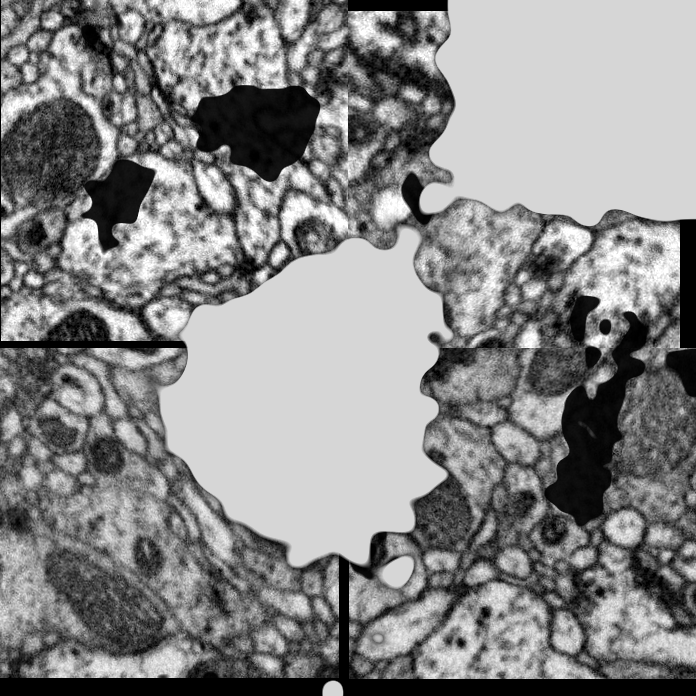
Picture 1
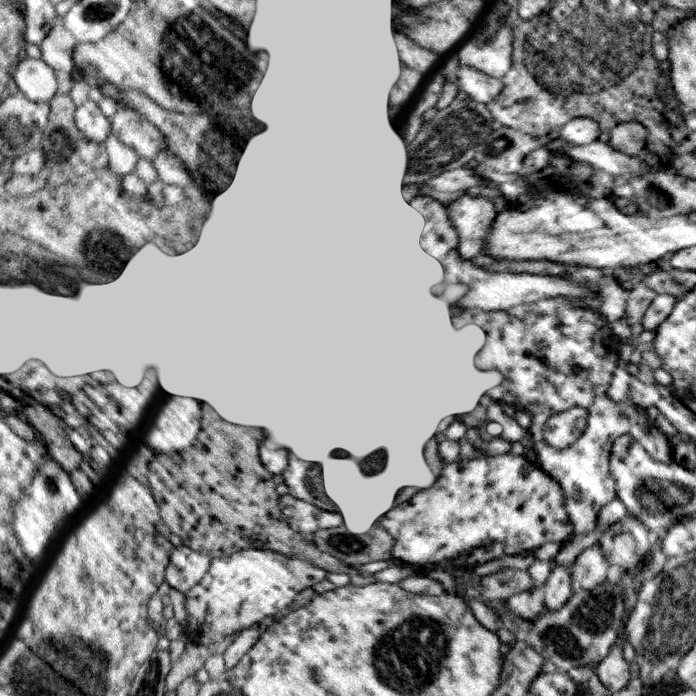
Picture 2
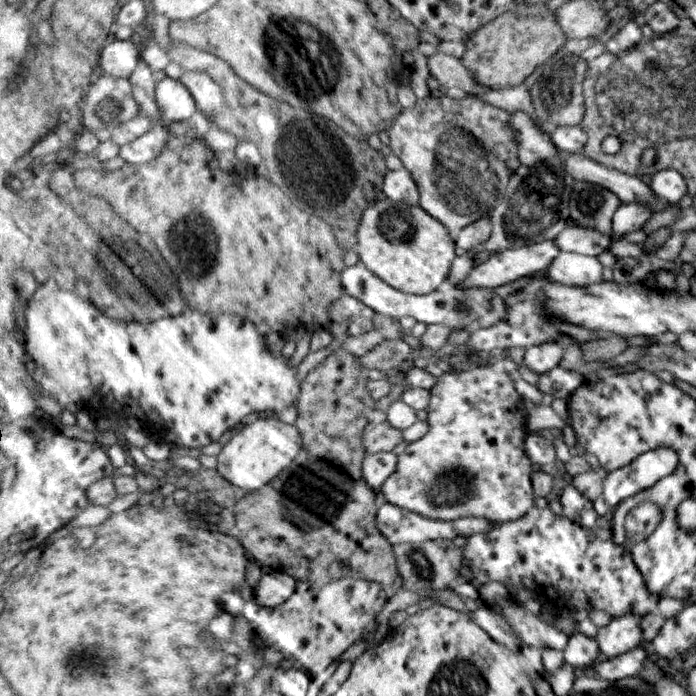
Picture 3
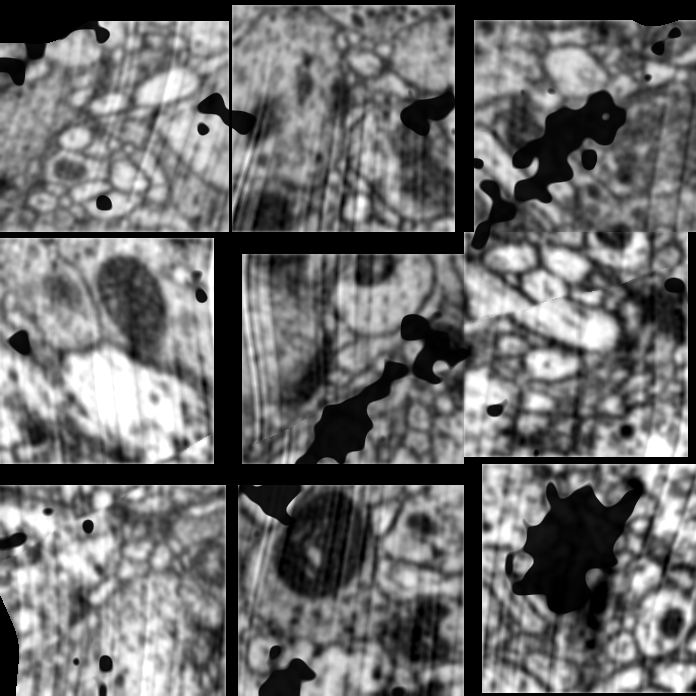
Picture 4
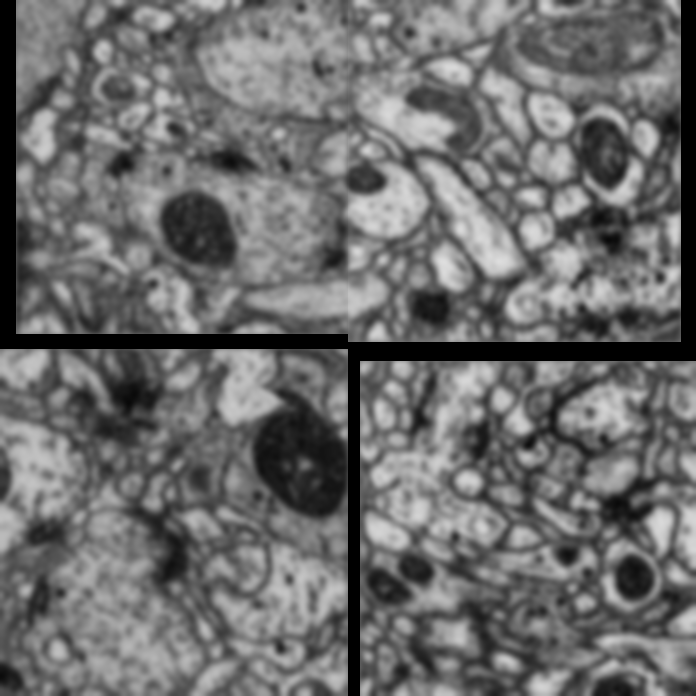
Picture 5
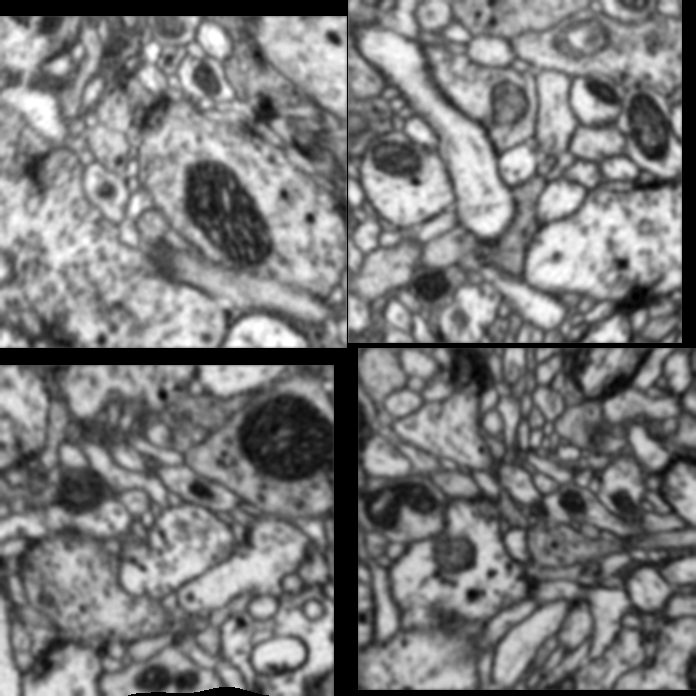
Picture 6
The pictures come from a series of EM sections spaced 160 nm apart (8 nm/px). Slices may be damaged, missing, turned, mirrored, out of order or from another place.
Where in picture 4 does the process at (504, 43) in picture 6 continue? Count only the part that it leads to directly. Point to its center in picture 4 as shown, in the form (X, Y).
(488, 151)

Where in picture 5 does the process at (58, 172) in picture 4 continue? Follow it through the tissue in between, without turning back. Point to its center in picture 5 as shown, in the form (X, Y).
(114, 89)

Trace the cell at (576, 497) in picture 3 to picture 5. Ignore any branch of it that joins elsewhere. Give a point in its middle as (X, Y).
(574, 525)

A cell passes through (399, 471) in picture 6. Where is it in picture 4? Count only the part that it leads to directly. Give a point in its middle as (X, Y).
(405, 582)

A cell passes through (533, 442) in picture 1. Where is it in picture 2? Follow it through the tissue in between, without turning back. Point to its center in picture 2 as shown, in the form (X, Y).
(486, 90)

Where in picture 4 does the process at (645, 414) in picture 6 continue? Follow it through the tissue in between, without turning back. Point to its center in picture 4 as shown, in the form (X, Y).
(642, 506)

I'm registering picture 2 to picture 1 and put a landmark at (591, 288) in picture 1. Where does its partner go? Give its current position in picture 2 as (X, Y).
(215, 606)

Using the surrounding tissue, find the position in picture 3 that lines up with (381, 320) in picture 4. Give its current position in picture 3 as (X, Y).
(409, 282)

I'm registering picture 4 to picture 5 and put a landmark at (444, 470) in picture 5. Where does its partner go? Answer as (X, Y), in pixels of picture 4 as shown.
(496, 488)

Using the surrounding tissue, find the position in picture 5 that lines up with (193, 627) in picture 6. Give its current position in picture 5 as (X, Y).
(234, 668)

